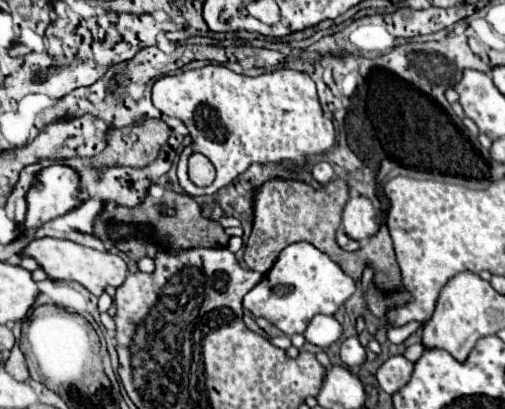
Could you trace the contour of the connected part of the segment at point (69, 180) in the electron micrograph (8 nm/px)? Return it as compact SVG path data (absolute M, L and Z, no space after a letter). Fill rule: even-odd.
M51 164L37 172L37 186L27 192L27 220L23 232L39 228L81 204L81 174L65 164Z

